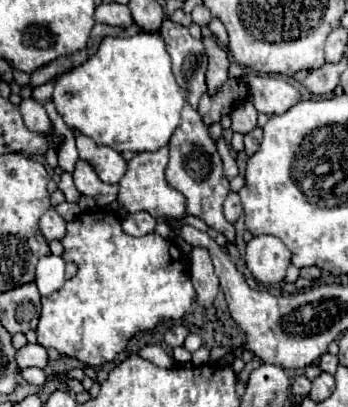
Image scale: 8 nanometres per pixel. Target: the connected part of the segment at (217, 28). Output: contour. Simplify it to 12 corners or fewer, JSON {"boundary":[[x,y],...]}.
{"boundary":[[211,20],[209,30],[219,40],[219,44],[227,46],[225,26],[217,20]]}

